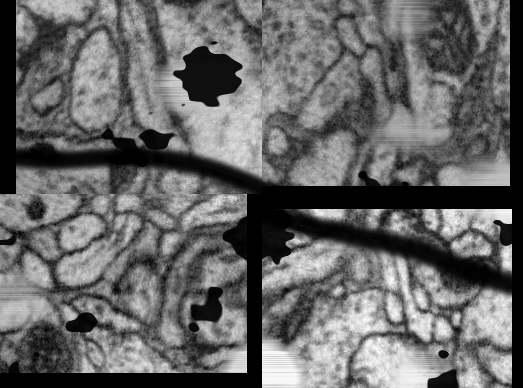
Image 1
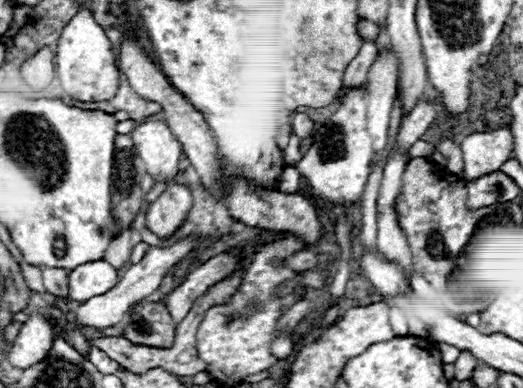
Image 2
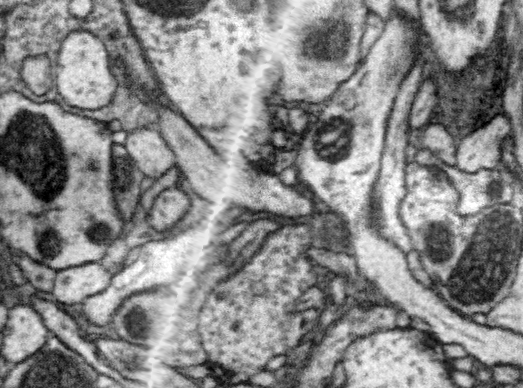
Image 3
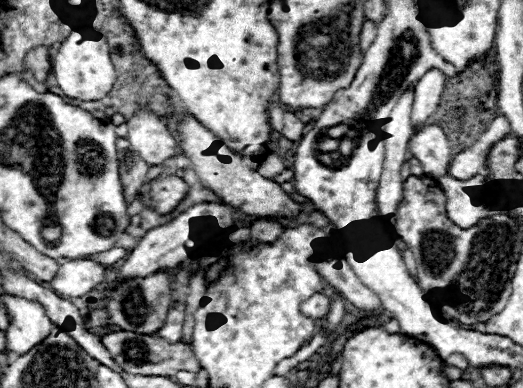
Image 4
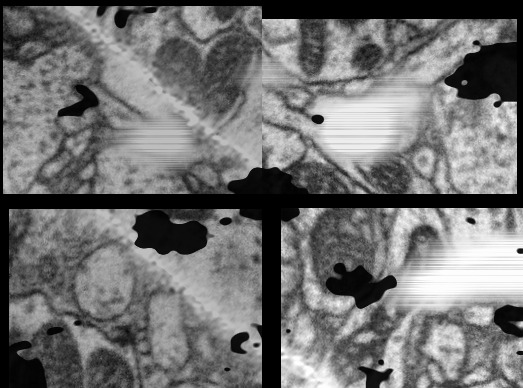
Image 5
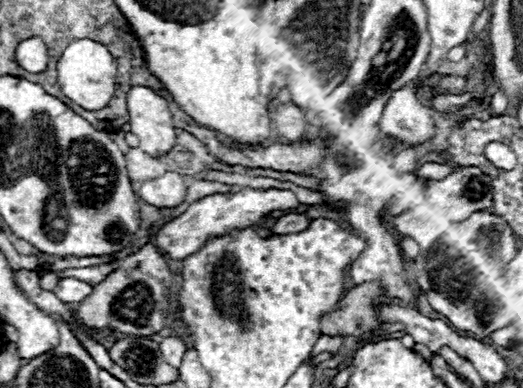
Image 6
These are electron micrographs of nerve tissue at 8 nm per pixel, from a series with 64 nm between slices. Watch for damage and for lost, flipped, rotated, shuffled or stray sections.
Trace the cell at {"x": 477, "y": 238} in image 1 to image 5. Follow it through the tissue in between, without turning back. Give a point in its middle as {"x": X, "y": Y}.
{"x": 205, "y": 11}

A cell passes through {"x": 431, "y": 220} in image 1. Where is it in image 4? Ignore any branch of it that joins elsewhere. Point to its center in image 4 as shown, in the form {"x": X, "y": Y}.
{"x": 429, "y": 143}

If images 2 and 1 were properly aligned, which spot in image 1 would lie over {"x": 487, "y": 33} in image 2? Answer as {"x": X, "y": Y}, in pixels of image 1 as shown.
{"x": 472, "y": 47}

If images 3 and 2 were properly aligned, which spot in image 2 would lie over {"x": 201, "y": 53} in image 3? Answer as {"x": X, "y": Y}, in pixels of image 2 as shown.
{"x": 207, "y": 44}

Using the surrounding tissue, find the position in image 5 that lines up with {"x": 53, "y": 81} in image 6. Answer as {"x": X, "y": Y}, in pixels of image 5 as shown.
{"x": 68, "y": 294}

